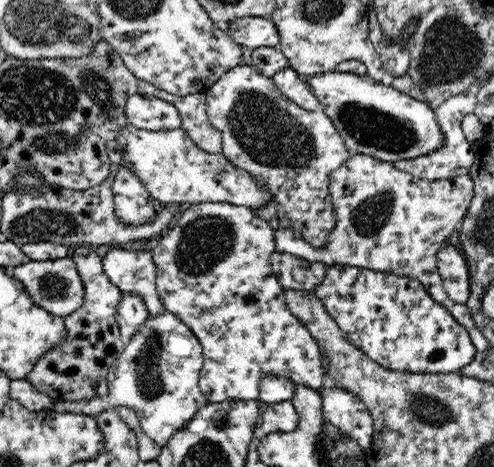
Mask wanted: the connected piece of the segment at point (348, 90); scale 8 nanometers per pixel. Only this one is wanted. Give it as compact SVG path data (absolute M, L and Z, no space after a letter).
M336 70L302 78L344 139L350 155L369 154L396 162L427 155L444 144L443 130L428 103L383 86L367 74L360 76Z

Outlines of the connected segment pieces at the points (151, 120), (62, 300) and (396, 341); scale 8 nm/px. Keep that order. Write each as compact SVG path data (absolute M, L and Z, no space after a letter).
M132 94L125 104L127 122L136 128L159 131L181 128L178 109L170 102L147 94Z
M70 256L56 260L28 261L10 269L13 277L20 280L32 301L53 316L66 318L84 306L84 285L80 272Z
M348 265L327 266L326 272L323 282L314 290L315 294L352 345L380 366L416 374L446 374L458 372L477 354L466 328L456 322L446 308L434 303L418 280Z

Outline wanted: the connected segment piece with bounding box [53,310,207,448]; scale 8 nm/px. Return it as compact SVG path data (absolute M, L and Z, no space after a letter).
M166 310L159 316L149 317L136 333L108 371L108 390L103 397L94 397L89 405L85 401L55 401L53 410L95 418L104 410L119 406L131 408L138 417L143 434L147 434L162 448L176 431L182 430L192 421L196 412L207 404L198 386L204 352L190 328L178 316Z

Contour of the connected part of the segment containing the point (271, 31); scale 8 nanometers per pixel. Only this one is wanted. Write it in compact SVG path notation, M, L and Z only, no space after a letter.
M242 17L231 20L223 30L241 47L257 49L279 44L276 25L270 19L262 17Z

